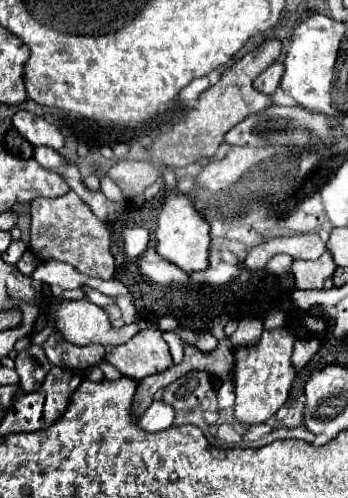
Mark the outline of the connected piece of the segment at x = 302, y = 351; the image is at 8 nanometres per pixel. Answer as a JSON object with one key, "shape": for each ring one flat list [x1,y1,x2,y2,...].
{"shape":[[297,338,293,349,295,368,303,368,313,358,313,354,317,354,319,348,321,342,317,338]]}

